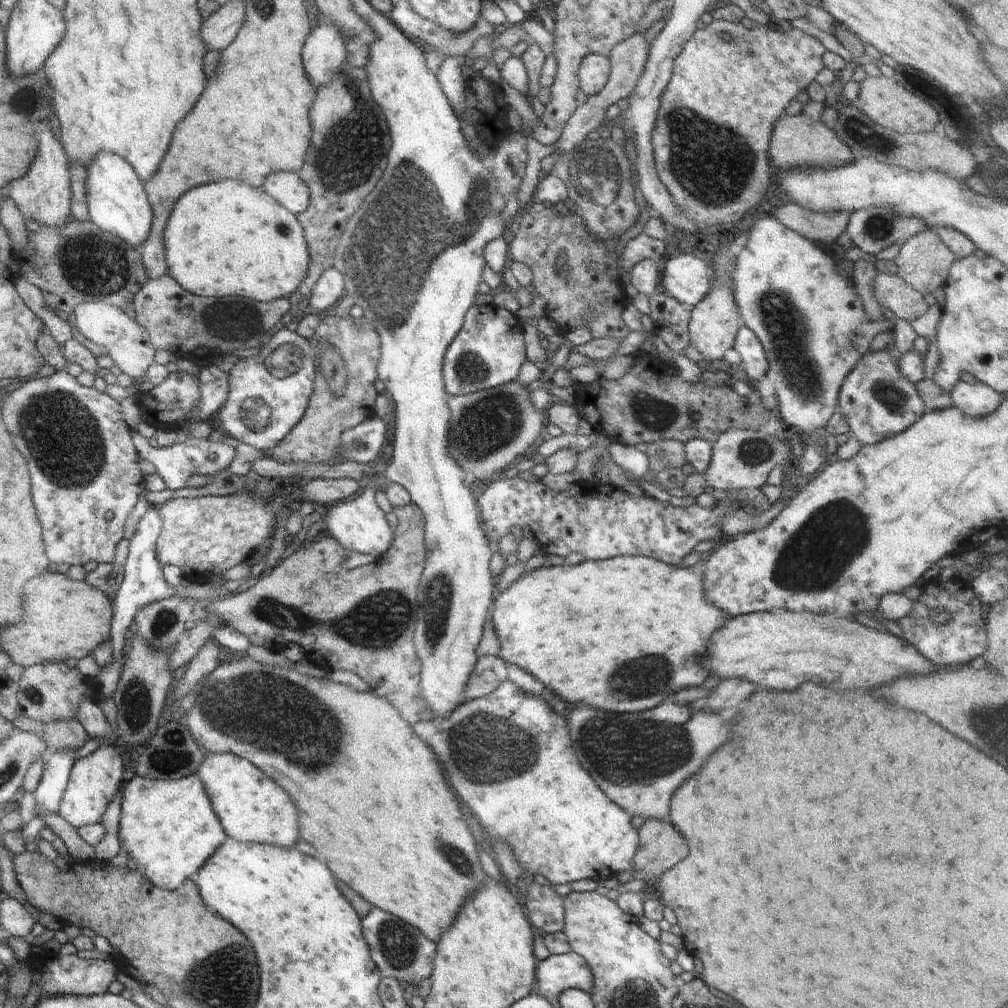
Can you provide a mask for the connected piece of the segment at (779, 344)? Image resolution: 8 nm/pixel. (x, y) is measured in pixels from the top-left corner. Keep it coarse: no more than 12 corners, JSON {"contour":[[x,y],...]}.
{"contour":[[751,214],[732,284],[805,438],[894,320],[839,255]]}

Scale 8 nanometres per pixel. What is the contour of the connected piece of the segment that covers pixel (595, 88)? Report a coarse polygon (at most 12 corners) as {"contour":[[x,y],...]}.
{"contour":[[587,54],[578,67],[579,88],[588,96],[610,82],[607,57]]}

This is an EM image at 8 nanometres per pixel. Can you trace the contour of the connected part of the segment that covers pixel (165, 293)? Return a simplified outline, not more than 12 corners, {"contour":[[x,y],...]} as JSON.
{"contour":[[170,275],[134,298],[157,351],[260,348],[295,298],[201,297]]}

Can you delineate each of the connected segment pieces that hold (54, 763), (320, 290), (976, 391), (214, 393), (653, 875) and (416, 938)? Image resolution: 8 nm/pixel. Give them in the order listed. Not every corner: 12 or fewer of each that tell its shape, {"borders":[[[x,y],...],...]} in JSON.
{"borders":[[[78,748],[52,753],[34,791],[37,816],[59,812]],[[334,266],[316,281],[306,304],[322,311],[345,294]],[[961,379],[950,396],[964,416],[992,414],[1004,399],[987,384]],[[216,365],[197,374],[195,420],[212,421],[228,398],[229,375]],[[648,818],[632,876],[655,887],[688,856],[684,836]],[[374,908],[362,932],[382,977],[429,978],[436,942]]]}

